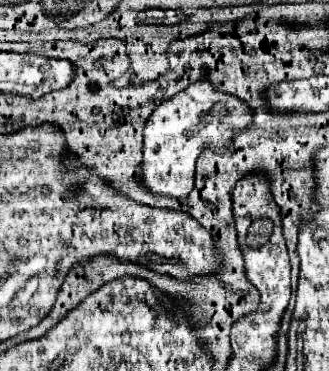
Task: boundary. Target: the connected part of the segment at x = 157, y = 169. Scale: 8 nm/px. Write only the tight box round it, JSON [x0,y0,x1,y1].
[138,83,233,199]

